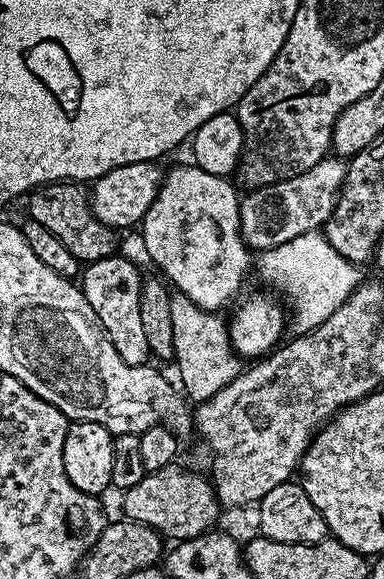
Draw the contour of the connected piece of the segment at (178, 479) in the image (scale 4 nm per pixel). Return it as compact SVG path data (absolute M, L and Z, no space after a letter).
M172 465L149 471L133 489L122 492L122 514L138 523L148 523L153 530L171 541L182 541L212 530L219 519L221 504L215 495L215 484L206 474L198 475L187 467Z

